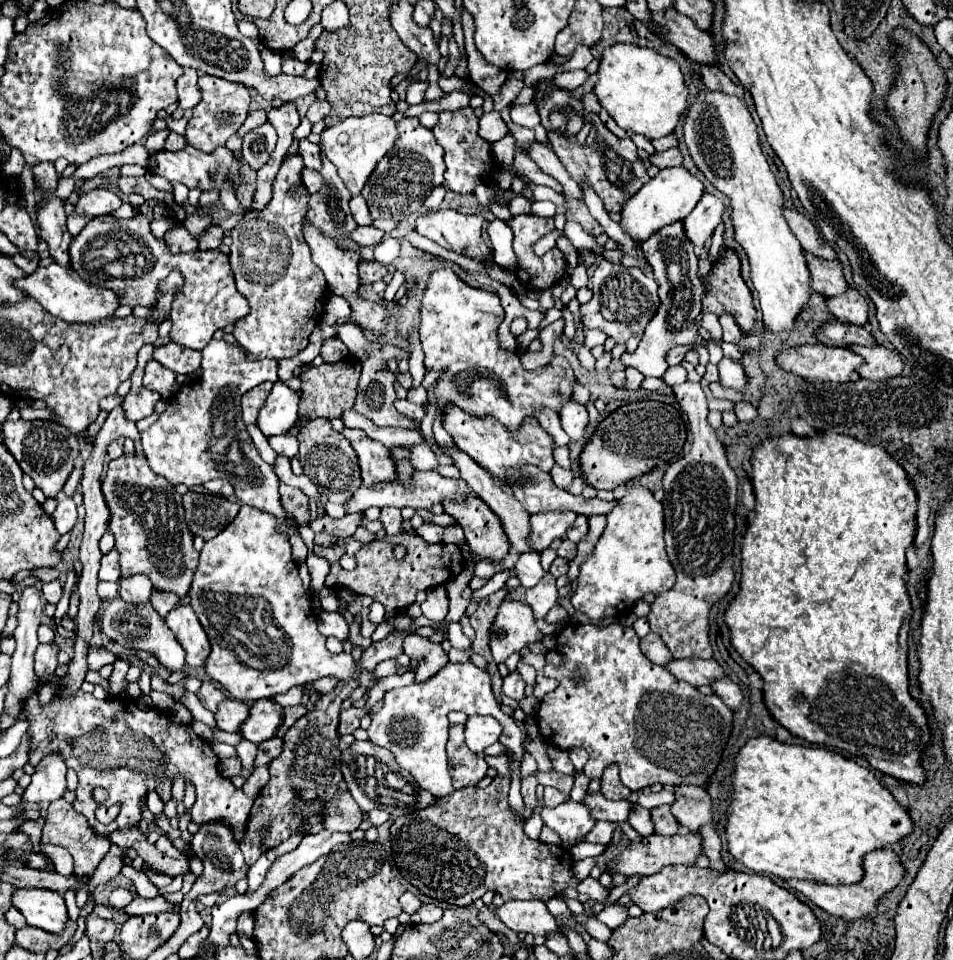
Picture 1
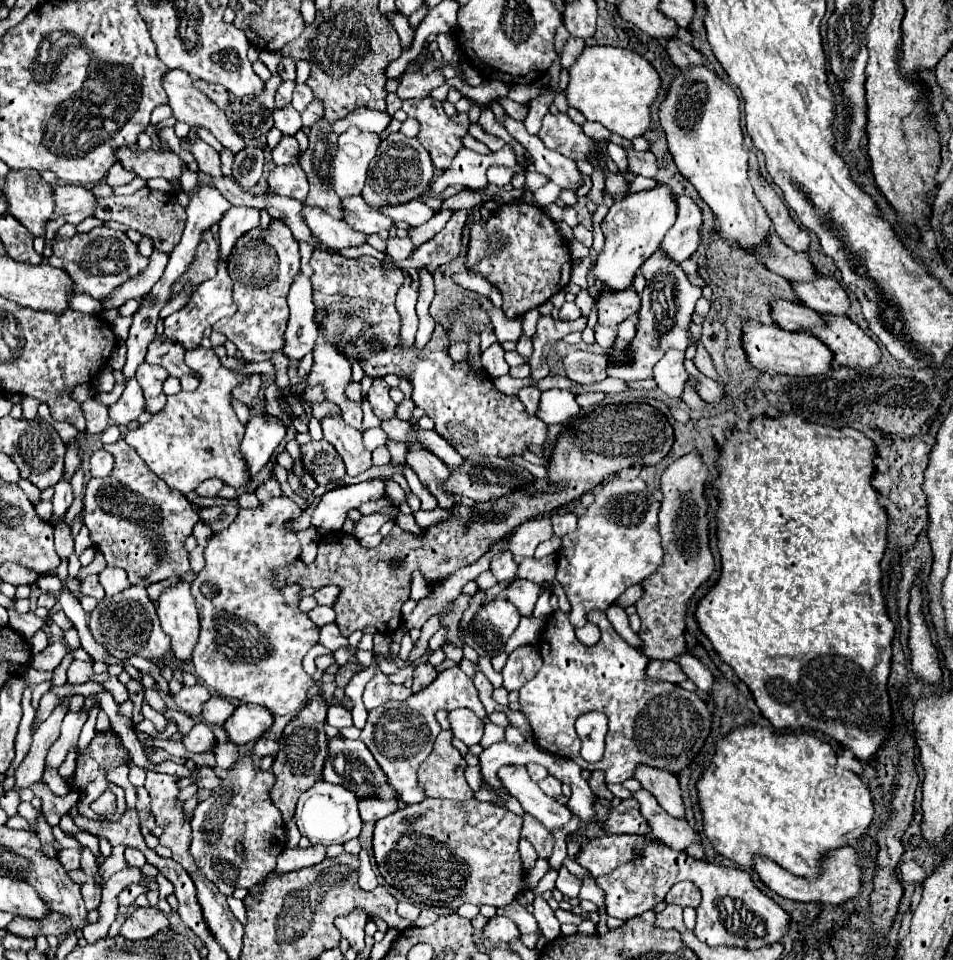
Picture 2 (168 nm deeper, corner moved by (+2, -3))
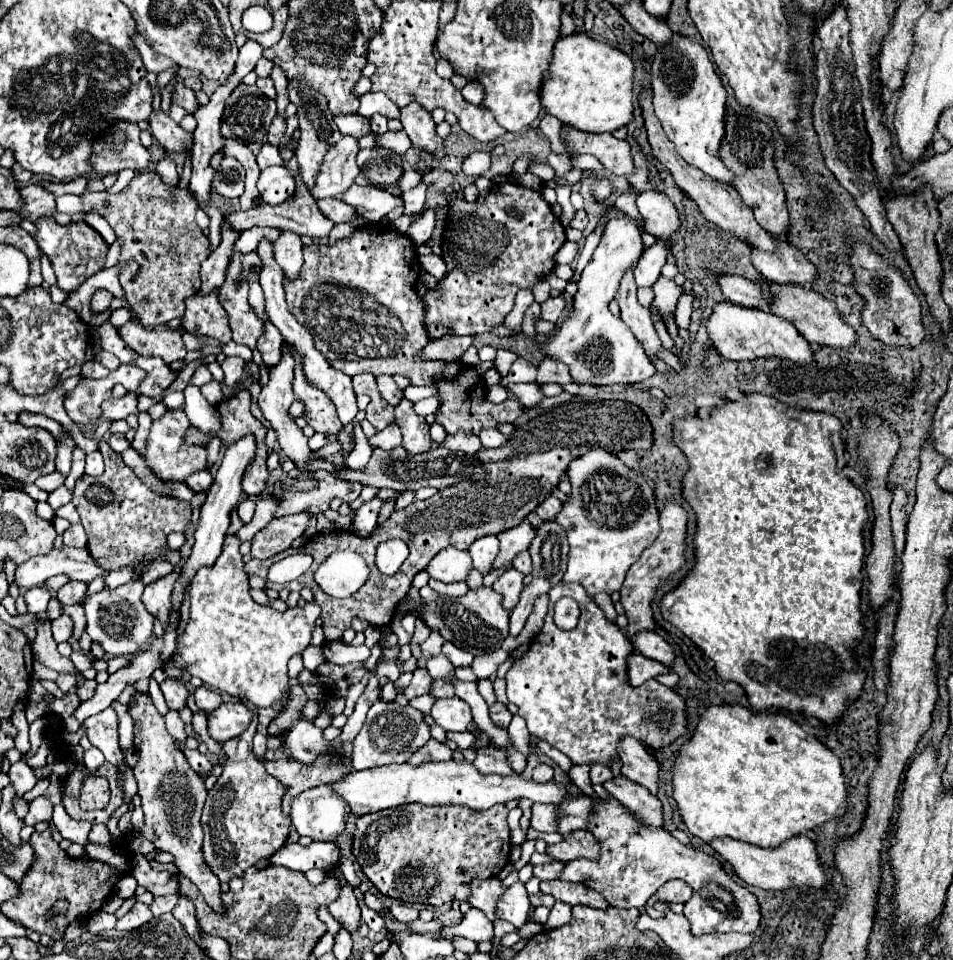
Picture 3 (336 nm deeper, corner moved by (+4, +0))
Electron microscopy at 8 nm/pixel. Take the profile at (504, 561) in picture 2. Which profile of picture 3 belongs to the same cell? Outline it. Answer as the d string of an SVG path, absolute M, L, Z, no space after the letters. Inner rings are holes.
M484 536L484 538L478 538L470 546L468 552L472 556L474 568L484 574L484 572L492 572L494 570L494 560L498 556L498 550L500 550L498 538L496 536Z

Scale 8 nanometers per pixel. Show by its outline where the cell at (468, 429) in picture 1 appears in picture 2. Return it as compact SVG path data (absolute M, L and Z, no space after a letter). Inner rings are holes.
M316 249L310 259L310 267L314 275L310 277L314 287L314 305L316 311L324 311L326 315L318 319L318 325L324 333L324 339L332 343L346 359L358 359L362 363L364 375L368 377L384 377L384 375L398 375L400 379L408 379L412 385L412 401L416 407L424 409L426 415L436 423L436 431L462 455L462 457L476 457L476 455L520 455L526 445L542 445L546 441L546 423L538 417L530 417L524 405L516 397L502 395L488 377L482 373L474 373L470 365L456 363L450 359L448 347L448 333L440 323L436 323L430 341L422 347L404 347L400 345L400 315L394 307L396 291L404 283L404 273L398 267L384 267L374 257L358 257L346 259L340 253L330 253L326 249Z

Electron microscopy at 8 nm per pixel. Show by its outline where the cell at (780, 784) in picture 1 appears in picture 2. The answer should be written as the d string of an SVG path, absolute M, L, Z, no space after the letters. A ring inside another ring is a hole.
M742 725L734 727L716 743L714 771L706 769L696 783L698 807L702 813L702 833L712 847L742 867L752 865L754 855L772 859L800 877L820 873L818 861L824 851L844 847L860 839L872 823L874 807L866 783L852 771L838 767L836 753L828 743L822 743L808 733L776 735L768 727Z

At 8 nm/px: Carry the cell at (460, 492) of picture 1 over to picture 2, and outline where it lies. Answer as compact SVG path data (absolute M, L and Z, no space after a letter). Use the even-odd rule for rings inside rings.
M380 479L328 491L312 509L312 527L322 529L324 533L338 531L342 529L342 523L346 521L346 513L350 509L356 509L370 499L380 499L384 493L384 483Z

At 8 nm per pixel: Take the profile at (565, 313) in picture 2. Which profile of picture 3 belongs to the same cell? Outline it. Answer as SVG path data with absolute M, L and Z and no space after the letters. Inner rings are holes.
M562 296L550 298L542 304L542 320L550 320L550 322L558 322L562 318L566 310L566 300Z

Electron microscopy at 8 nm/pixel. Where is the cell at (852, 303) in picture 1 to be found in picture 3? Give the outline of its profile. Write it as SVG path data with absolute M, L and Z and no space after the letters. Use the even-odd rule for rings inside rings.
M778 240L780 254L764 254L752 248L752 262L768 282L812 286L818 278L818 268L788 242Z

